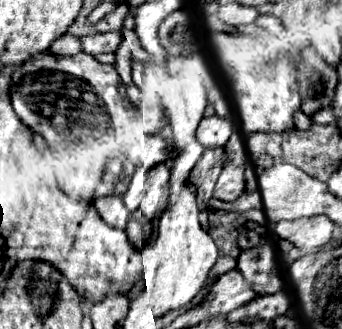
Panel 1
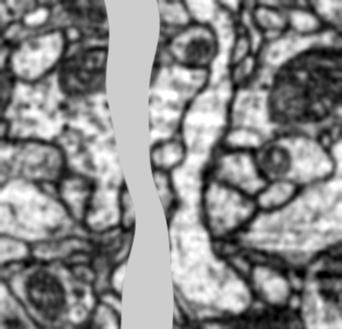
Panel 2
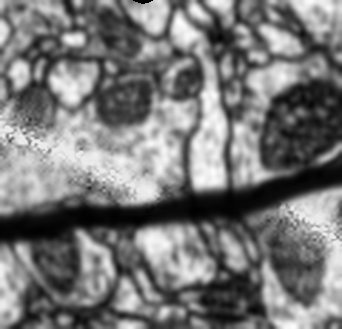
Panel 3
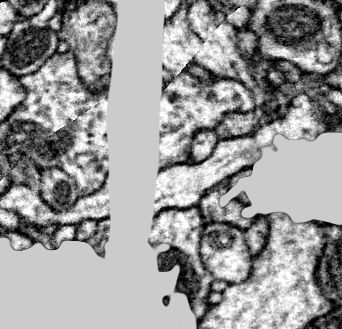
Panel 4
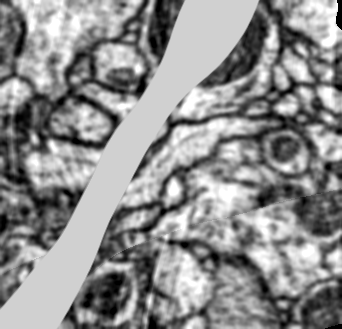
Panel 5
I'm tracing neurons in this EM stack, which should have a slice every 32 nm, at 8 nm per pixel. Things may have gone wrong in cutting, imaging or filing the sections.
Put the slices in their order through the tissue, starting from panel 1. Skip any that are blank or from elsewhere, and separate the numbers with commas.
1, 2, 3, 4, 5

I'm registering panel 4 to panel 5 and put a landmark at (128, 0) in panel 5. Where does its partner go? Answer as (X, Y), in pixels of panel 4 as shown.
(221, 323)

